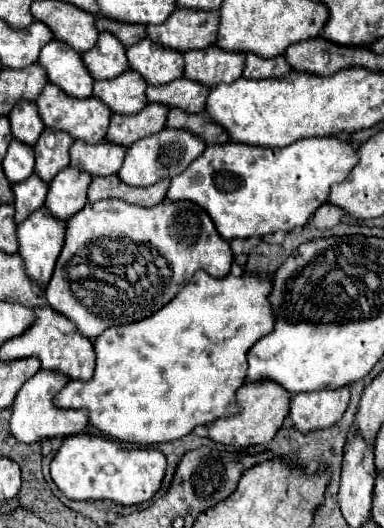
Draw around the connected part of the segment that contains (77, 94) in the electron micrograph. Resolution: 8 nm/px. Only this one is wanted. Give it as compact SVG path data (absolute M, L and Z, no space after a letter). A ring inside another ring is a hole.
M50 40L38 58L40 66L46 70L48 80L60 86L68 96L74 98L90 98L94 88L94 78L86 72L82 64L82 56L74 52L68 44L60 40Z

